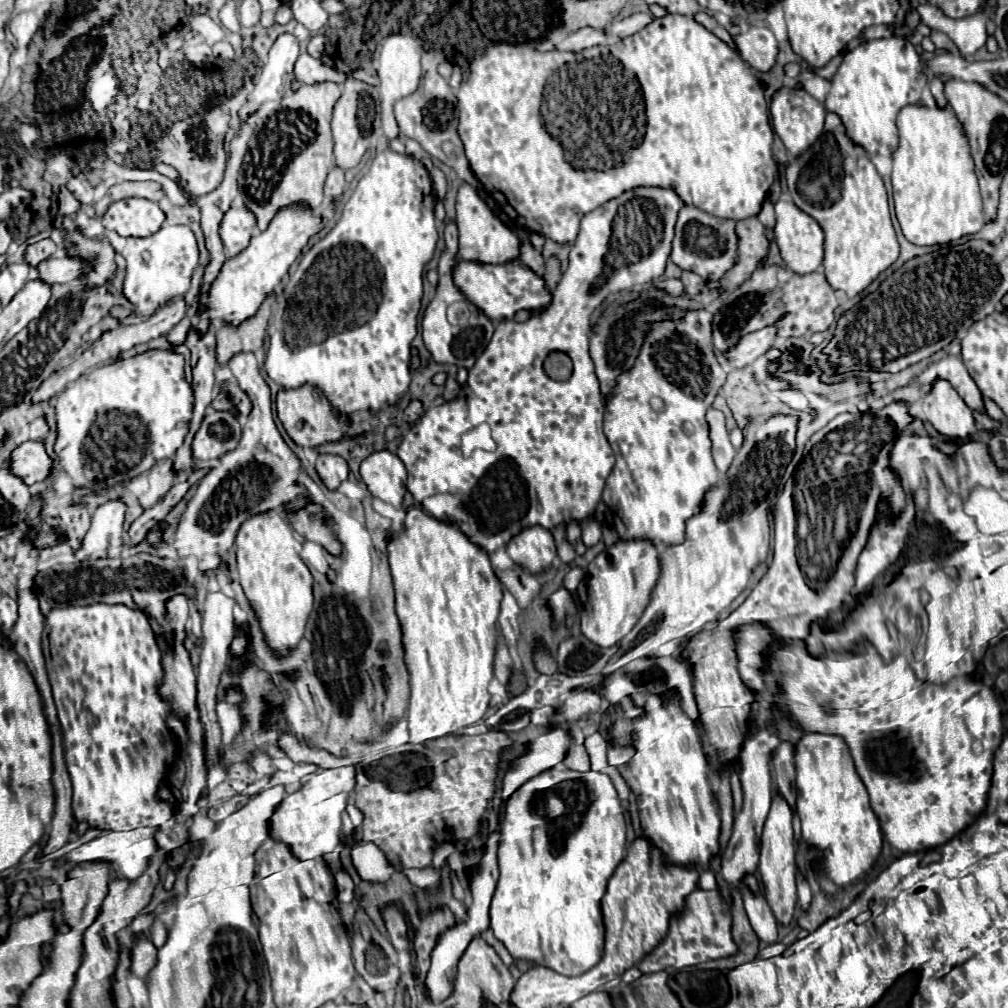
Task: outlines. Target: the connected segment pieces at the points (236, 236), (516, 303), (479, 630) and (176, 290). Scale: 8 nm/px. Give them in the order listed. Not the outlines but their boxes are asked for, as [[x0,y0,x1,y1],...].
[[219,206,255,256],[455,260,551,322],[389,506,503,744],[121,224,199,318]]

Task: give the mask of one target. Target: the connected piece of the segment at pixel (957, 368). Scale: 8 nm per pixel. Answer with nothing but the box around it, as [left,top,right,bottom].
[913,356,985,412]

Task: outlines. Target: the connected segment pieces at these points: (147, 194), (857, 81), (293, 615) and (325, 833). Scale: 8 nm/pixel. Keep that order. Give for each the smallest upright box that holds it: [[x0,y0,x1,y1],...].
[[119,182,163,202],[823,36,927,158],[235,512,313,658],[271,766,355,860]]

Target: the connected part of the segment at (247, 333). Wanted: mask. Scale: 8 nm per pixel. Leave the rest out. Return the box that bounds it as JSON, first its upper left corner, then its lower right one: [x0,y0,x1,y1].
[217,296,273,366]

